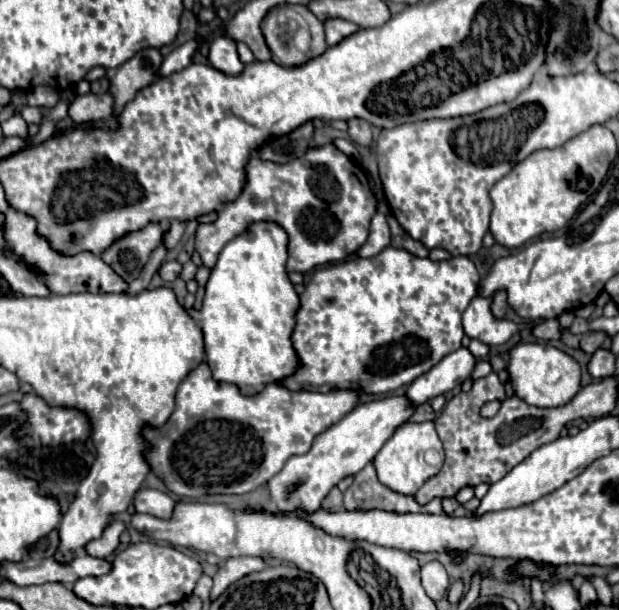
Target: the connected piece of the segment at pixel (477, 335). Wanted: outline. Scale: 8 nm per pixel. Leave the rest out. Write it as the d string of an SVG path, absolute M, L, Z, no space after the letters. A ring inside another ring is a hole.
M474 297L462 315L464 331L470 339L478 339L486 345L504 345L512 339L514 333L526 329L518 323L506 319L492 319L492 299Z

